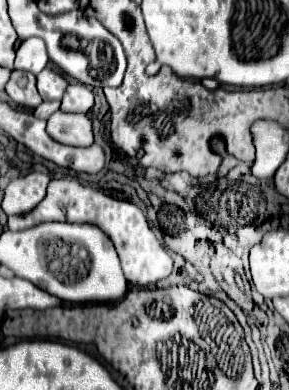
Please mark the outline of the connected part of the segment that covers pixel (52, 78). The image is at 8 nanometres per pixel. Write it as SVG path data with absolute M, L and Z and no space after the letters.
M45 68L41 74L37 74L37 90L43 100L61 100L65 88L67 88L67 80L55 70Z

